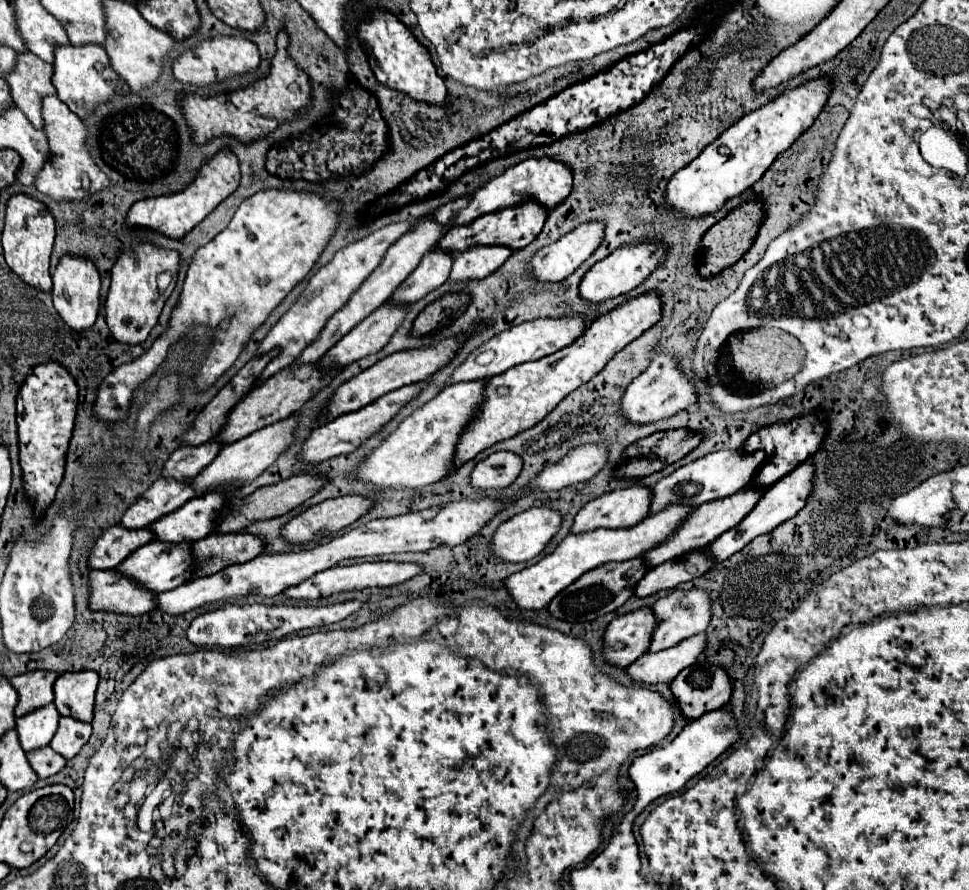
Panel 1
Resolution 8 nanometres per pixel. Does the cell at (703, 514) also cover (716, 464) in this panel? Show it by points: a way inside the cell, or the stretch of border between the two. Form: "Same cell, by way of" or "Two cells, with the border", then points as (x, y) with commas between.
Two cells, with the border (693, 508), (716, 499), (729, 497), (751, 484)

